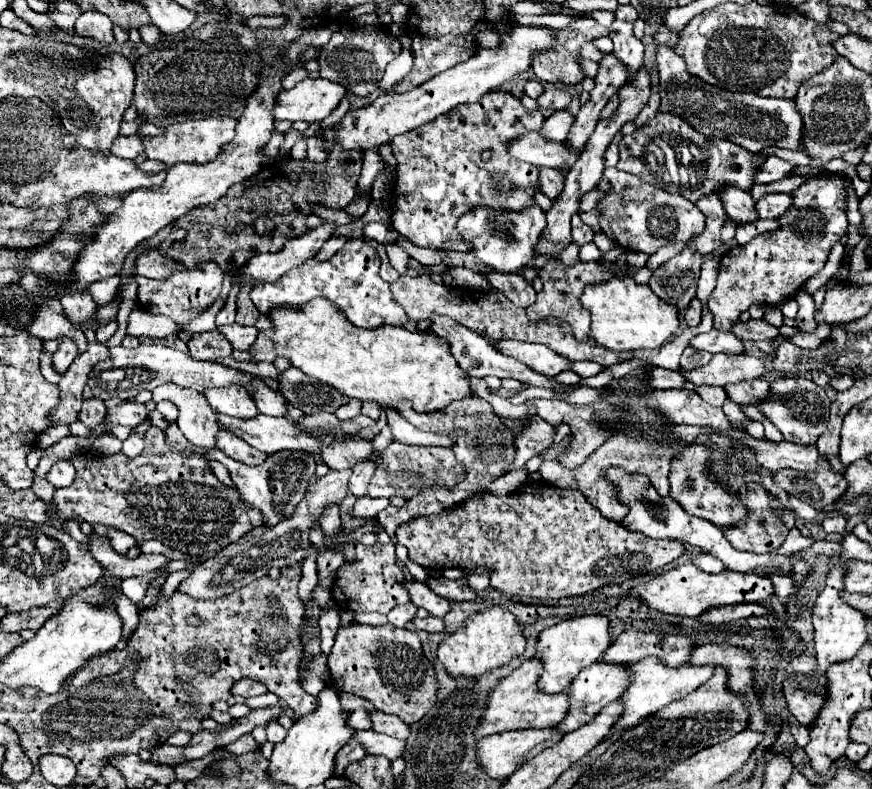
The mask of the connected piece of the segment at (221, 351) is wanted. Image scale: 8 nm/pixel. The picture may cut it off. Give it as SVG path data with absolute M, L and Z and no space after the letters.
M219 330L191 334L187 348L189 348L189 354L199 360L219 360L219 358L231 356L233 352L233 346L223 334L219 334Z

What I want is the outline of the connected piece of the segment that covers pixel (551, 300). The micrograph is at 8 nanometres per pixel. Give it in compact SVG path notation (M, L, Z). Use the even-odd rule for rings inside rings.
M549 258L547 264L541 268L539 278L543 282L543 290L537 294L537 302L527 308L527 316L531 322L543 320L543 318L557 318L563 322L569 322L573 326L573 334L577 340L587 340L589 336L589 324L591 324L591 314L579 304L581 292L587 284L597 284L603 280L609 280L611 274L603 272L597 262L577 262L575 266L565 266L561 260Z

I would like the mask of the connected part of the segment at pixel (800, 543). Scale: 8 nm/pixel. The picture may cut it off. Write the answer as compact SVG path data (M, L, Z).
M793 528L793 532L789 532L789 536L787 536L787 540L785 540L785 544L783 544L783 548L781 550L775 550L775 554L795 554L795 552L799 552L799 550L803 550L803 548L809 548L809 546L813 546L813 538L807 538L807 536L801 536L799 534L799 530L797 528Z

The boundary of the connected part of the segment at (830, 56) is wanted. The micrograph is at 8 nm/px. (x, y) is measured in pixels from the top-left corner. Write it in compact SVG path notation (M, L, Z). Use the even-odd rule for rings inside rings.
M725 2L695 16L681 30L673 50L681 54L691 76L711 86L791 100L805 80L833 64L837 58L833 40L837 40L833 30L805 18L793 6Z

